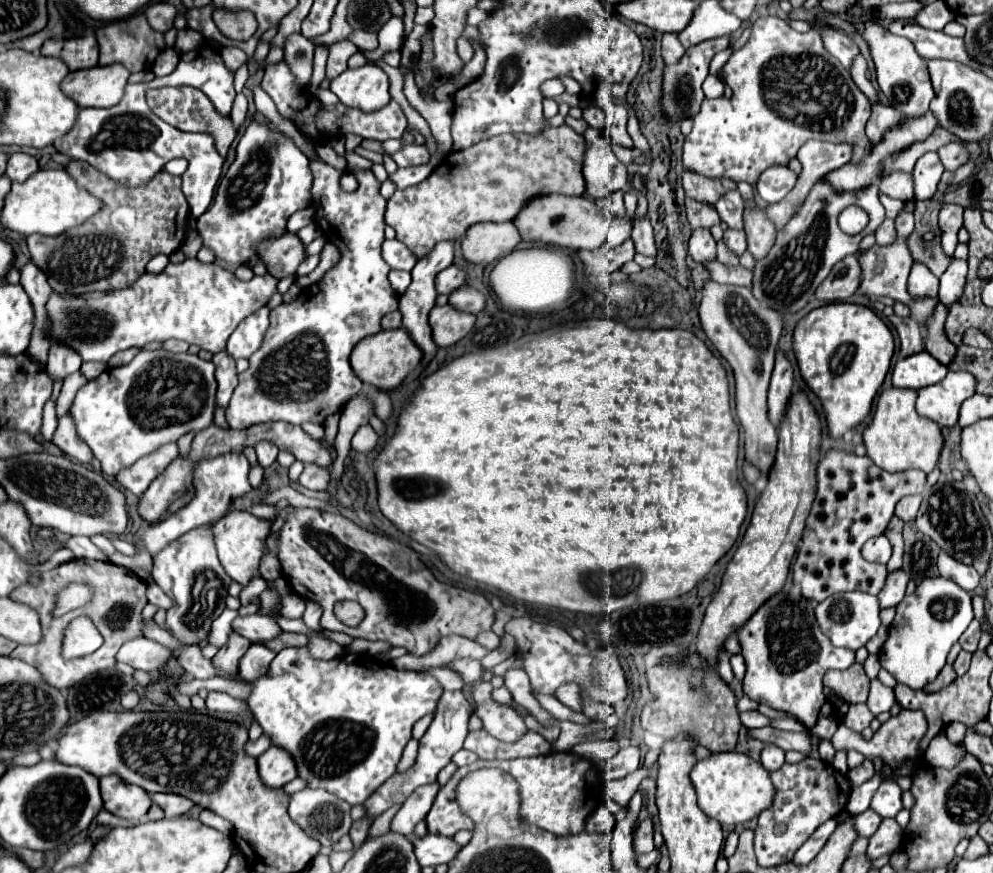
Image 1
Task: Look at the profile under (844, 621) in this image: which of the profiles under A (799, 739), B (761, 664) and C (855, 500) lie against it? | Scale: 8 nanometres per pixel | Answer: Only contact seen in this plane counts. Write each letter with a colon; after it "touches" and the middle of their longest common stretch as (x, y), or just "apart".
A: apart
B: touches (826, 636)
C: touches (845, 591)

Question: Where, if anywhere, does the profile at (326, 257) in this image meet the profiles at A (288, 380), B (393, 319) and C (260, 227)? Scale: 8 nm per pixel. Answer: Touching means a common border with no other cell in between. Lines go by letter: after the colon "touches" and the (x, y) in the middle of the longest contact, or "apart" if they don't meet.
A: touches (328, 268)
B: apart
C: apart

